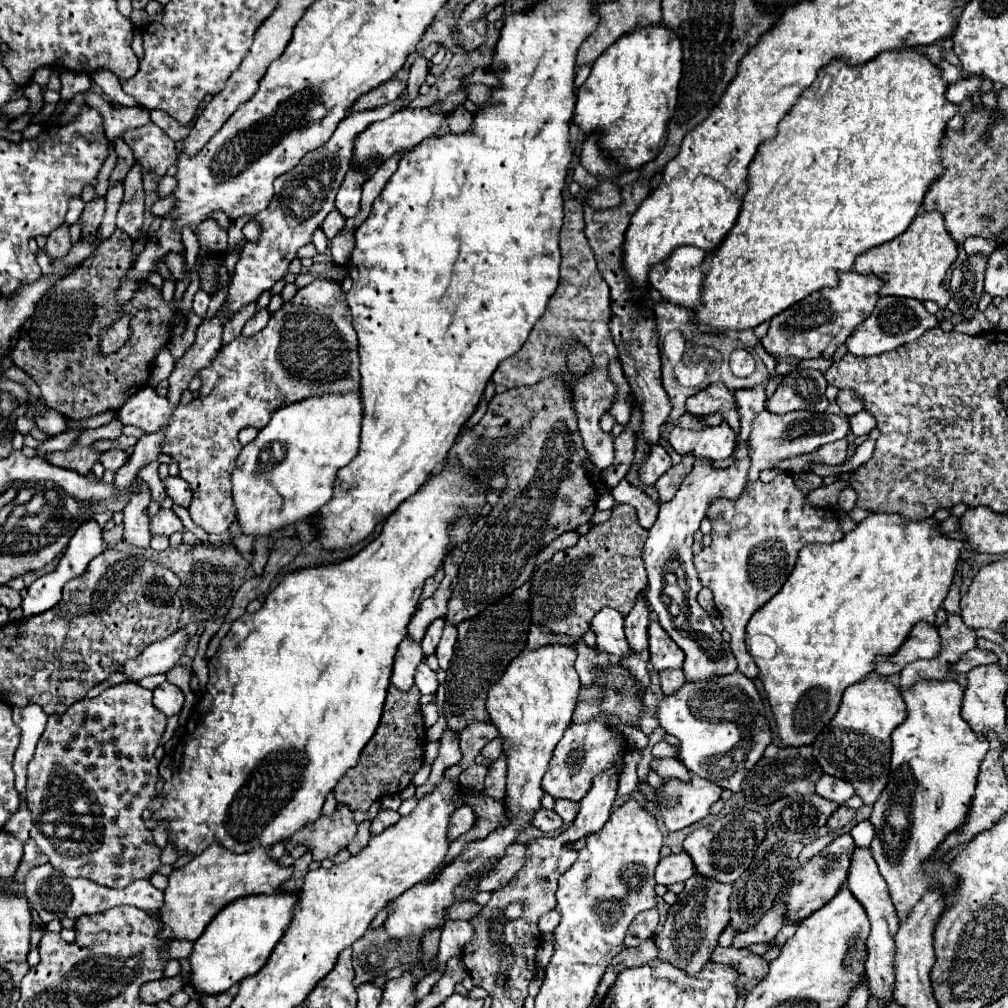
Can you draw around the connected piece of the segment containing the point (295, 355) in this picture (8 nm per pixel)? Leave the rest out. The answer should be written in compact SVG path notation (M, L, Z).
M314 280L312 284L300 288L290 302L284 302L278 312L270 316L270 322L258 334L246 338L238 336L230 344L224 344L216 356L216 360L198 372L202 380L202 388L196 400L188 406L172 408L166 398L158 396L154 388L140 388L124 408L118 412L118 420L122 424L132 424L142 428L144 432L154 432L166 428L166 438L162 450L172 454L172 460L180 464L180 476L192 486L194 498L188 508L190 518L196 526L206 530L208 534L224 534L234 522L232 512L232 484L230 472L236 466L236 456L240 454L242 444L238 442L238 432L246 426L264 428L270 420L270 414L282 406L300 402L308 396L322 394L348 394L340 392L340 384L336 384L336 372L358 372L358 338L352 328L352 316L346 302L346 292L338 282L332 280Z

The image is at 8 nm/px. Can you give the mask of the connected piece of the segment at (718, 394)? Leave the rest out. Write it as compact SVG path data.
M722 382L710 384L708 388L700 390L698 394L690 396L686 400L686 410L694 416L702 416L706 412L712 414L720 414L732 428L736 434L736 442L739 434L739 416L736 408L736 400L734 400L734 392L730 388L726 388Z

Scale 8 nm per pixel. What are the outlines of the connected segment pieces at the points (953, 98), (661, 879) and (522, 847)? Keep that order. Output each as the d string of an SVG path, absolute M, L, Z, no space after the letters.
M968 76L968 78L962 78L962 80L958 80L958 82L954 82L954 84L948 86L946 98L948 98L950 102L954 102L954 104L960 104L960 102L964 102L966 98L972 98L972 94L980 90L982 82L984 82L982 76Z
M686 852L680 854L670 854L658 862L656 868L656 882L670 886L674 882L686 882L696 874L694 862Z
M520 842L512 844L506 856L500 858L500 862L496 864L492 874L482 876L478 890L496 890L508 884L508 880L512 880L512 876L516 876L516 872L524 866L524 860L526 860L526 844L520 844Z

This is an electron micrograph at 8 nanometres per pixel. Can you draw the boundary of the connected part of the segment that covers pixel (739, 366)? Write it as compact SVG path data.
M734 350L730 354L730 368L736 376L750 376L754 372L756 364L748 350Z

